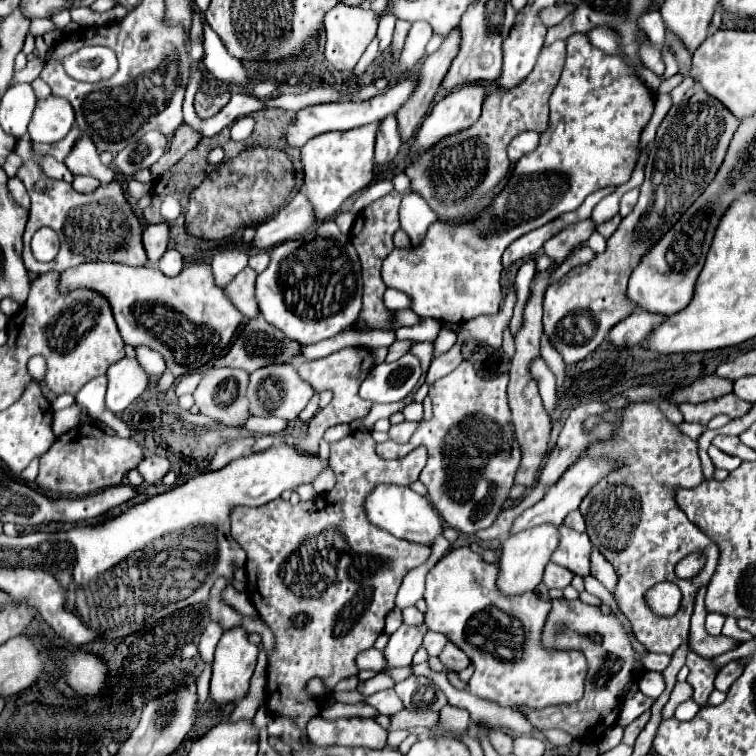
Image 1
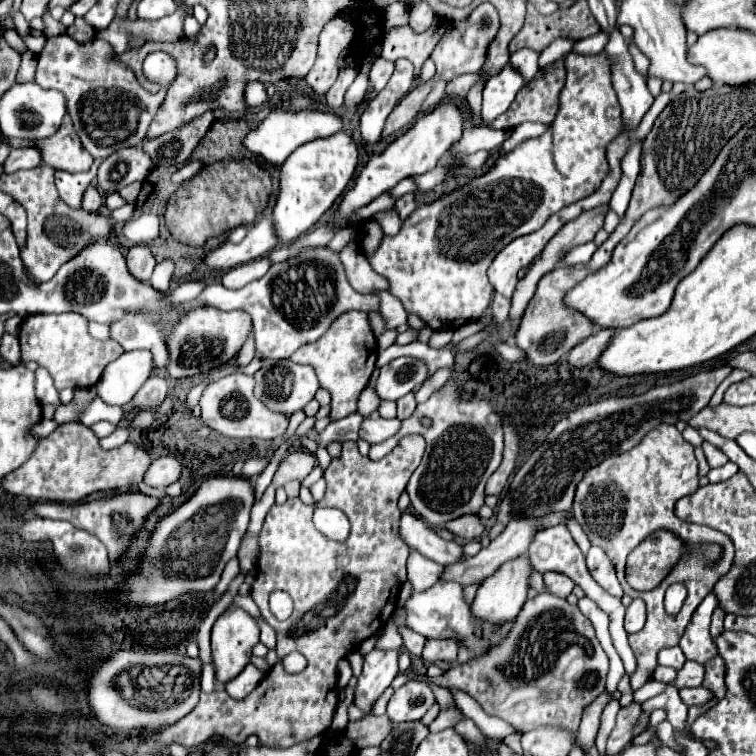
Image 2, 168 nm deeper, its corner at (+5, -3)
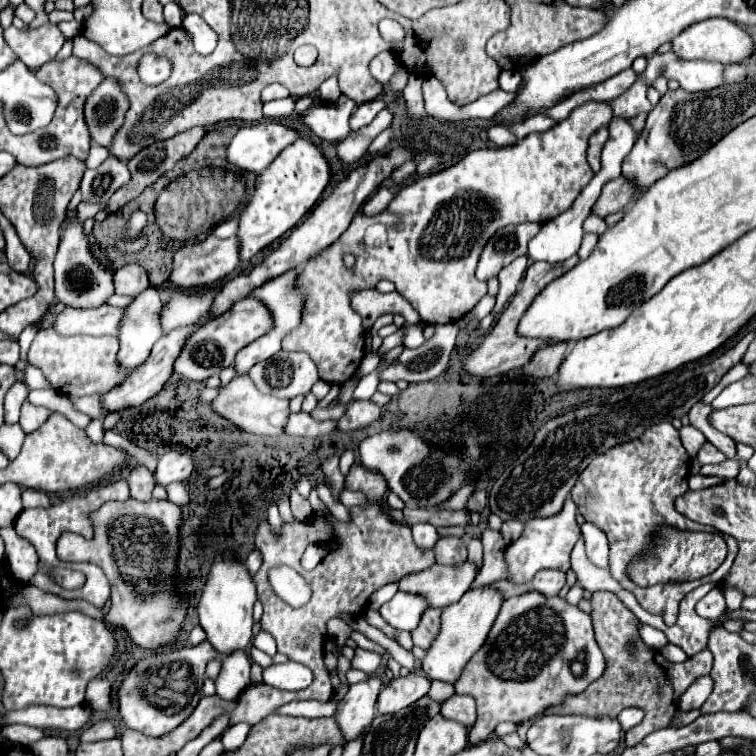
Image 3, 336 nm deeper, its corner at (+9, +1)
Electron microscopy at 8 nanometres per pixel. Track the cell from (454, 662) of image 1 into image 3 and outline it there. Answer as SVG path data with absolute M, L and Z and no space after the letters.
M430 608L424 612L420 626L412 632L414 646L420 646L424 650L430 648L430 642L434 642L434 638L440 632L440 614L442 614L442 610L438 610L438 608Z

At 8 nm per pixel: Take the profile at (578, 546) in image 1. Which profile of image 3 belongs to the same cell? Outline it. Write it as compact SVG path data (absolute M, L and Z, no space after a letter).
M568 498L560 514L554 514L548 518L532 518L524 524L522 536L512 546L508 546L504 552L506 562L508 562L510 582L514 582L514 584L530 582L534 578L534 574L544 568L554 568L554 570L562 570L562 572L570 570L570 552L580 536L580 528L576 524L576 512L578 510L576 510L574 502Z

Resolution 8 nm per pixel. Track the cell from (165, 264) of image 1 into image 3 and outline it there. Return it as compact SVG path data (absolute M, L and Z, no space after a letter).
M150 284L128 308L120 326L120 352L118 364L126 374L134 372L138 364L144 364L152 352L152 344L162 336L158 324L158 312L162 300L158 288Z

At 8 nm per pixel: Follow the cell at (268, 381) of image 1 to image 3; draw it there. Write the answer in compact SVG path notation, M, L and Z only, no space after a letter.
M280 350L270 360L258 362L248 372L252 382L264 392L278 398L294 398L308 394L318 382L316 364L306 352Z

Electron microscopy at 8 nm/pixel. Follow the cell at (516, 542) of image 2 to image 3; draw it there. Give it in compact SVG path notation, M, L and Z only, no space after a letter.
M470 560L454 566L434 564L422 572L404 576L398 586L400 590L424 596L432 608L446 608L448 604L460 600L466 590L470 590L476 574L478 566Z

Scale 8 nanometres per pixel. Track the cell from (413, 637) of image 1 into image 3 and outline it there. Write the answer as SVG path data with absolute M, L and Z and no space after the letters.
M378 672L368 674L364 682L350 684L346 696L338 704L338 714L334 716L346 742L354 740L366 726L372 724L376 716L376 700L384 682Z

